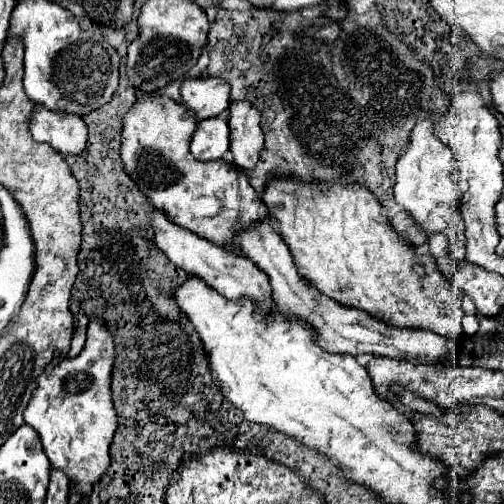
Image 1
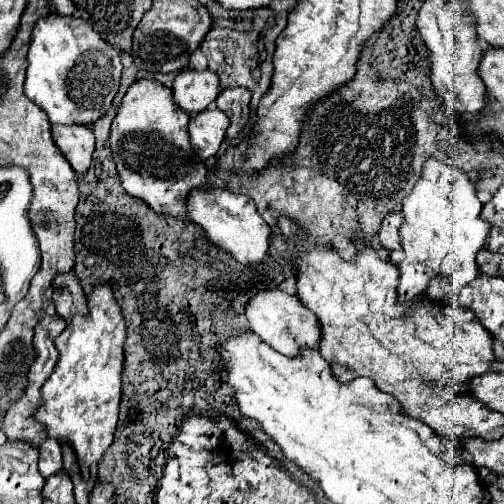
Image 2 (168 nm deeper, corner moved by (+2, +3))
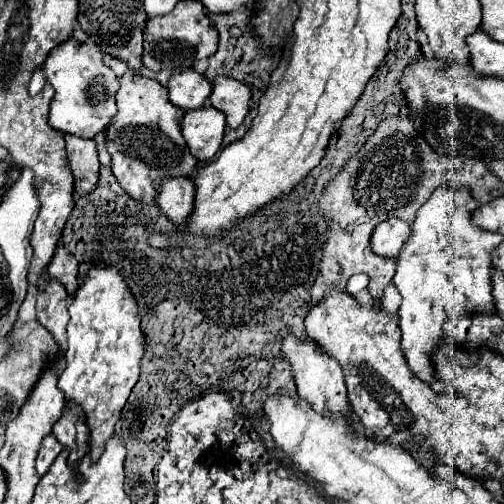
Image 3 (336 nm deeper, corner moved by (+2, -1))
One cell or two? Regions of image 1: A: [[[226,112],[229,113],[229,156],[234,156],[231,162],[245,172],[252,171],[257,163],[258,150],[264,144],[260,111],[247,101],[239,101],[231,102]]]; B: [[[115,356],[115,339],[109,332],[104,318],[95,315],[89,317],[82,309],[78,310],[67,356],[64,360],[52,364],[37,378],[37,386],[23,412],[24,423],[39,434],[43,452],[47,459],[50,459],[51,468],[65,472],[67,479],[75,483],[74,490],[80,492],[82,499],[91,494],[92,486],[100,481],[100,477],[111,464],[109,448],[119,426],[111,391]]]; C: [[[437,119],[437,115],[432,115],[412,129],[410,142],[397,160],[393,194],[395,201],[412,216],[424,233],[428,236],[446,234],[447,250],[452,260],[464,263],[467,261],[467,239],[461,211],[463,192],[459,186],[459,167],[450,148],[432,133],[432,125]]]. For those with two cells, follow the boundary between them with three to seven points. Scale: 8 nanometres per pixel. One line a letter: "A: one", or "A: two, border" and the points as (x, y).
A: one
B: two, border (89, 317), (86, 337), (81, 350), (72, 357), (67, 356)
C: one

